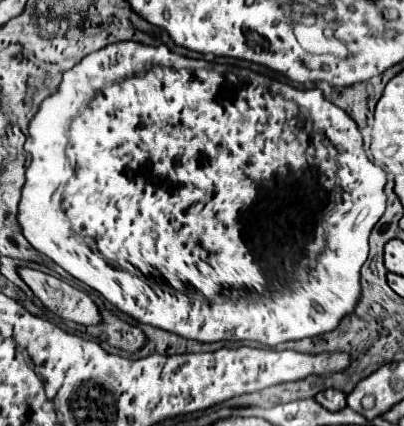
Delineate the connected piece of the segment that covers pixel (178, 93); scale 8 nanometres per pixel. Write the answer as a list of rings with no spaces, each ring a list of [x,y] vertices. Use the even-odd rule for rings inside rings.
[[[117,41],[95,53],[89,53],[75,67],[63,73],[57,91],[47,99],[43,99],[37,113],[29,121],[29,137],[25,141],[25,151],[29,151],[33,157],[31,165],[25,171],[25,185],[21,189],[21,201],[17,209],[17,221],[23,229],[25,239],[39,253],[47,255],[69,275],[77,277],[81,283],[101,293],[113,307],[127,313],[139,323],[199,343],[257,341],[261,345],[275,347],[277,343],[283,341],[299,341],[305,337],[317,337],[327,331],[333,331],[345,315],[353,313],[361,297],[359,271],[369,255],[369,245],[367,245],[371,233],[369,229],[373,229],[373,225],[385,213],[387,171],[383,171],[379,165],[367,159],[363,149],[363,137],[357,129],[357,123],[341,107],[327,101],[323,97],[323,91],[317,87],[293,91],[283,85],[283,89],[277,89],[271,81],[263,83],[261,73],[255,73],[245,67],[183,57],[173,53],[167,45],[149,47],[139,41]],[[337,171],[343,193],[341,193],[341,201],[327,217],[327,233],[325,233],[323,217],[327,215],[327,209],[331,205],[331,191],[335,189],[337,183]],[[303,253],[309,253],[311,261],[315,261],[315,253],[323,253],[323,255],[317,259],[317,265],[303,265]]]

